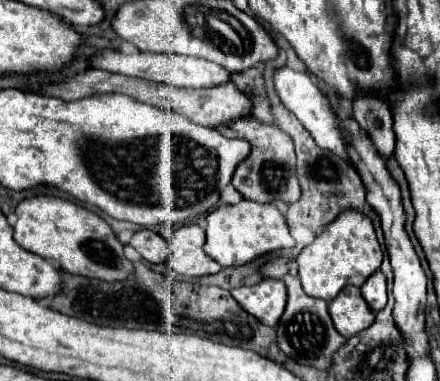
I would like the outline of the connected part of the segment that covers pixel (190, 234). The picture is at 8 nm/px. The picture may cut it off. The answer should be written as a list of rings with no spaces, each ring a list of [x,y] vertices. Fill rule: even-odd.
[[[186,224],[178,228],[170,240],[172,256],[168,264],[172,266],[172,270],[192,278],[220,272],[218,262],[208,258],[208,254],[204,252],[204,242],[206,232],[200,224]]]

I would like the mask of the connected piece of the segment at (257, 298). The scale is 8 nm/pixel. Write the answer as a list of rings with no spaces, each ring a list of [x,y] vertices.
[[[264,278],[254,286],[238,286],[232,290],[232,296],[266,326],[276,326],[286,308],[286,286],[280,278]]]

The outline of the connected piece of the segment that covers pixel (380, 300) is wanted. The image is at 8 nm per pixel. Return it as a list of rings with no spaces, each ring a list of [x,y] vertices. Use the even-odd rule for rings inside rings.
[[[380,270],[374,272],[364,282],[364,286],[360,290],[362,290],[362,298],[366,300],[366,304],[370,306],[370,310],[380,312],[386,306],[386,300],[388,300],[386,298],[386,278],[384,278],[384,274]]]

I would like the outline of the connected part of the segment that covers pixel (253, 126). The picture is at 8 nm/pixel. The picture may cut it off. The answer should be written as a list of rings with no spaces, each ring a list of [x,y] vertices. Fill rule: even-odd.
[[[244,118],[238,122],[232,122],[232,126],[218,128],[226,138],[244,138],[252,144],[250,156],[238,164],[238,170],[234,172],[232,186],[242,194],[246,200],[254,202],[272,202],[272,204],[290,204],[298,202],[302,196],[298,176],[296,176],[296,152],[294,152],[294,140],[280,128],[262,124],[254,118]]]

